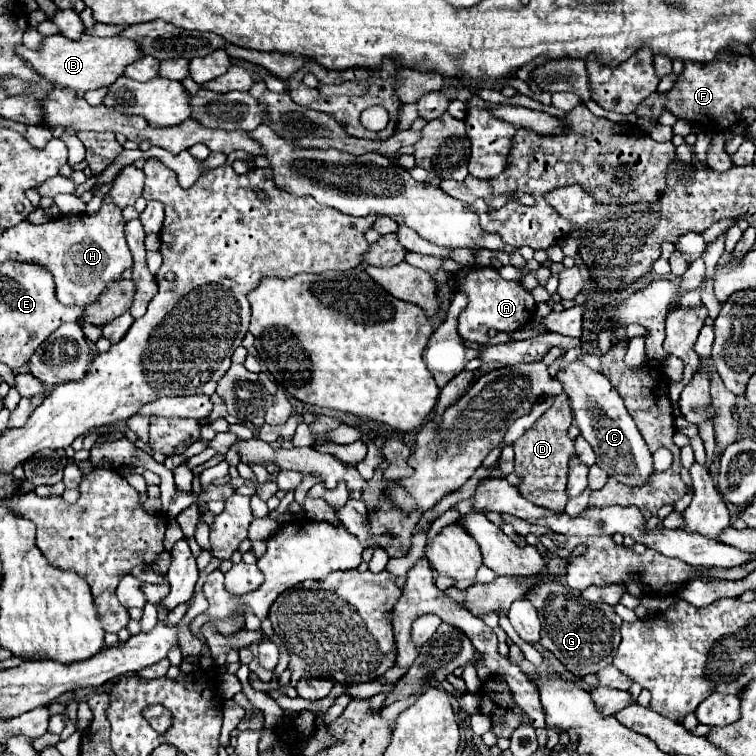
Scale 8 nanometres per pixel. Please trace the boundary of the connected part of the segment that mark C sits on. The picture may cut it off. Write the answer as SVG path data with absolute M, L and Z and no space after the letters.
M572 361L566 371L558 373L556 379L564 385L564 393L570 397L576 425L580 427L584 439L592 445L596 453L596 463L616 481L640 487L648 483L648 477L654 473L652 453L642 439L640 431L634 425L634 419L628 415L622 399L612 389L610 381L598 371L588 369L582 361Z

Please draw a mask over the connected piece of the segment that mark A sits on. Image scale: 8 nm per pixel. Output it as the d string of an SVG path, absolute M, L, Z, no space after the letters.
M464 267L458 271L458 289L468 293L468 307L458 317L458 333L464 337L464 341L476 341L478 345L484 345L488 341L488 329L498 329L504 333L512 333L528 321L532 321L536 313L536 303L532 295L518 283L518 281L506 281L500 277L500 273L492 267Z

